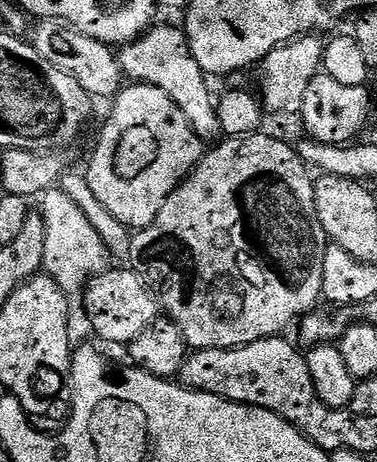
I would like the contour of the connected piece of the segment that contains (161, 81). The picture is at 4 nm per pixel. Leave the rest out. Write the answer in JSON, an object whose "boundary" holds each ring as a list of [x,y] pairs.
{"boundary":[[[159,25],[150,28],[149,32],[120,50],[121,72],[130,82],[154,85],[159,92],[165,93],[175,103],[175,107],[183,111],[187,123],[197,132],[202,142],[216,142],[222,136],[222,131],[215,93],[209,90],[205,82],[208,81],[207,74],[199,67],[199,63],[195,63],[184,32],[180,28]]]}

